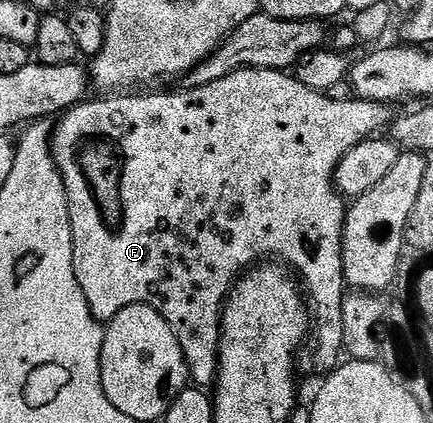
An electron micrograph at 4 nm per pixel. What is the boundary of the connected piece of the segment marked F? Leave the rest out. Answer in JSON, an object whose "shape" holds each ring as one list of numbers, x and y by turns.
{"shape":[[243,68,234,74,226,74,226,78,218,78,218,82,210,82,210,86,179,91,168,92,165,96,112,94,109,95,112,96,109,100,89,99,63,113,58,120,60,125,57,123,52,133,52,157,60,168,72,215,74,274,78,278,78,286,82,286,82,294,86,294,86,302,94,318,101,322,110,321,114,314,118,314,118,310,126,310,126,306,131,304,145,304,158,310,158,314,166,318,170,330,174,330,178,346,182,346,191,383,196,386,212,386,216,383,216,371,220,369,220,318,224,301,236,287,237,280,249,268,265,258,275,258,302,281,302,292,306,297,310,317,311,344,313,343,312,353,308,356,309,366,317,368,321,374,333,371,341,363,345,351,342,312,346,295,342,262,346,200,336,189,336,171,342,158,354,150,354,146,383,133,380,131,383,128,385,131,391,125,394,119,393,109,387,104,359,98,335,100,335,95,315,92,310,90,310,86,302,86,302,82,287,71,275,72,261,68]]}

